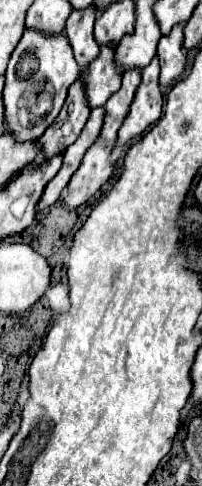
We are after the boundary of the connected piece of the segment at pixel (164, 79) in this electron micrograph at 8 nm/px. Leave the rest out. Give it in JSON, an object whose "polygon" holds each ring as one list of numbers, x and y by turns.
{"polygon":[[176,24,168,36,162,36,158,40,158,58,160,58,160,84,170,86,174,80,178,80,184,72,186,66,186,56,184,56,184,24]]}

